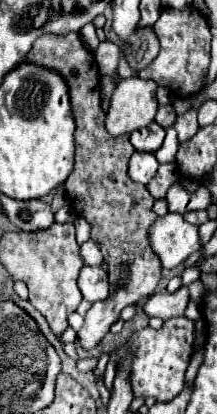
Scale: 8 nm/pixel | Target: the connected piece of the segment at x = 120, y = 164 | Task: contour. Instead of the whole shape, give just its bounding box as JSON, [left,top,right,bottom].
[23,32,161,350]

